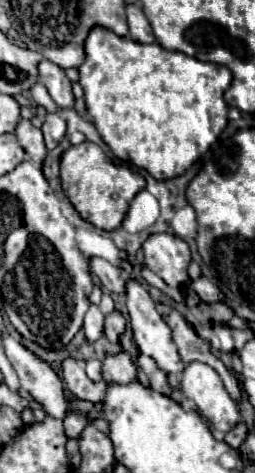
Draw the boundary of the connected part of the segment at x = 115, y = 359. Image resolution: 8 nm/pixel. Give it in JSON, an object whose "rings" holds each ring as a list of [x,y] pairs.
{"rings":[[[119,352],[119,354],[107,354],[103,358],[103,368],[101,368],[101,380],[105,382],[119,382],[127,384],[133,382],[135,366],[133,366],[133,356],[129,352]]]}

